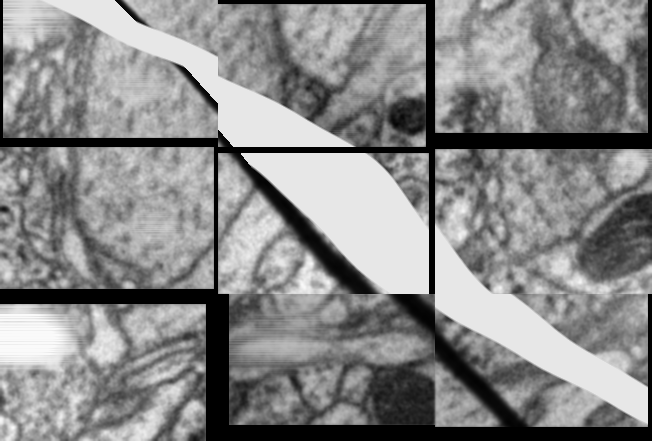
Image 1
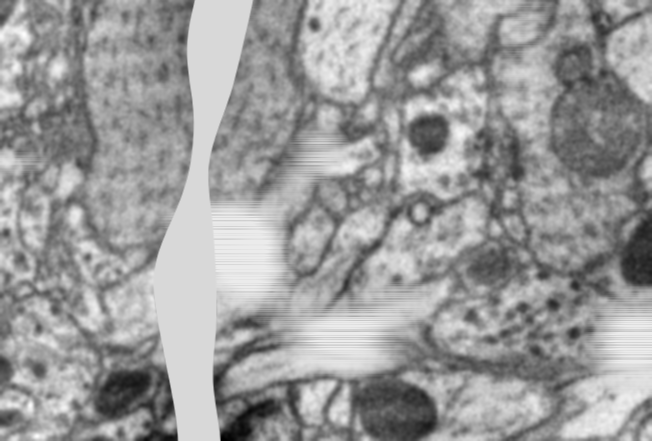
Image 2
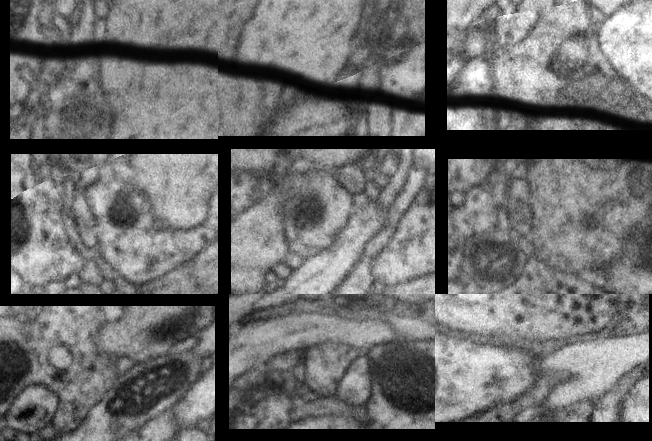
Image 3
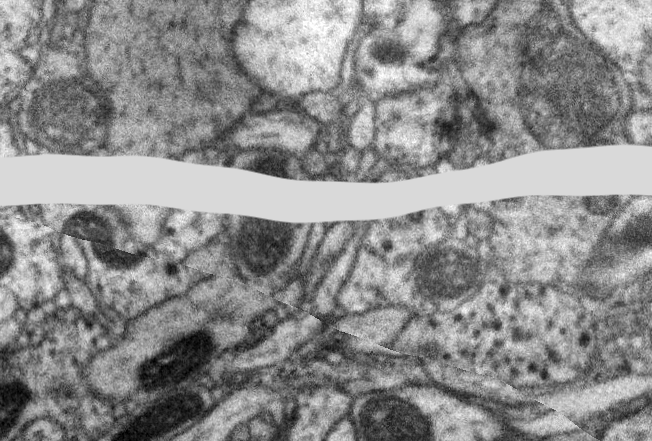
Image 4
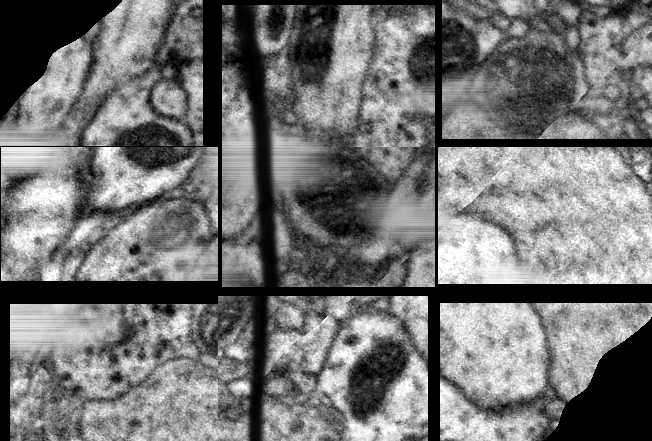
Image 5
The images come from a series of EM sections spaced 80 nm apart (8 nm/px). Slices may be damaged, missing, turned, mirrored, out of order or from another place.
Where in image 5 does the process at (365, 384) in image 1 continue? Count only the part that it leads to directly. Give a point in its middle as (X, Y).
(167, 98)

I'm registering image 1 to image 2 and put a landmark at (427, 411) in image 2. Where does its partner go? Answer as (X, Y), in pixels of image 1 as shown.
(434, 401)

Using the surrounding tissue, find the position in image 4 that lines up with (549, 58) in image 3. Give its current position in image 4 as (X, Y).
(511, 33)

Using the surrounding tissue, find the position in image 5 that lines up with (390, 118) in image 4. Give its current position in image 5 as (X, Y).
(327, 327)

